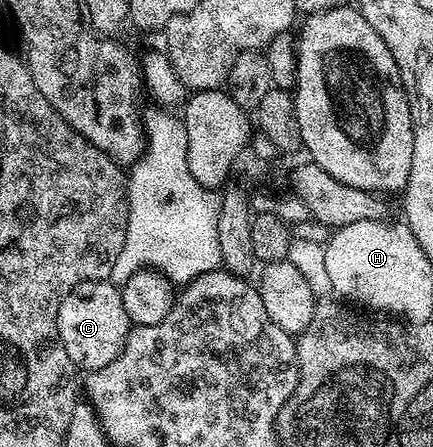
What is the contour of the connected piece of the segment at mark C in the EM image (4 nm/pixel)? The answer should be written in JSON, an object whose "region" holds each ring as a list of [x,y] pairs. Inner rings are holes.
{"region":[[[89,280],[76,285],[60,306],[58,315],[60,342],[64,342],[68,358],[72,358],[72,362],[87,373],[108,366],[112,358],[121,354],[131,327],[128,314],[124,314],[124,302],[119,285],[110,280]]]}

